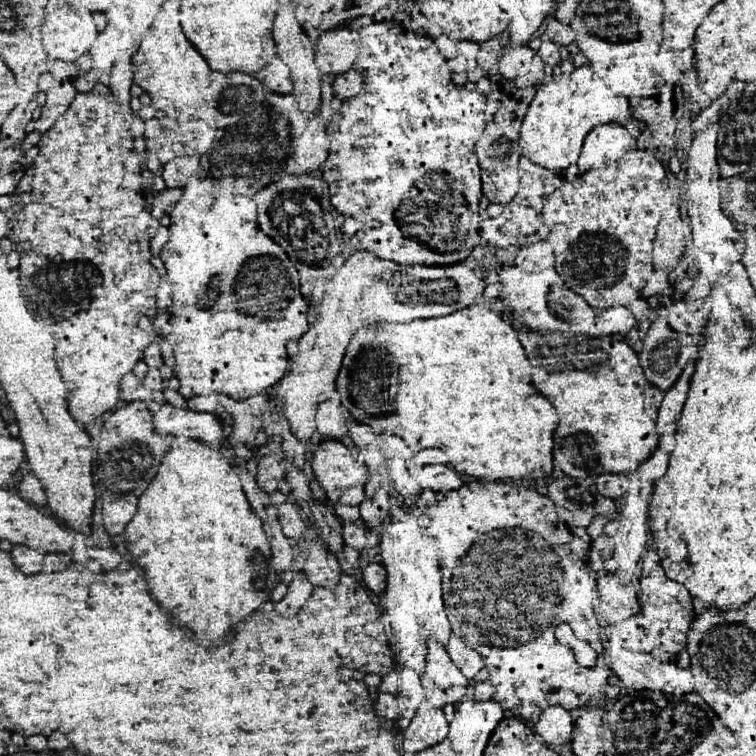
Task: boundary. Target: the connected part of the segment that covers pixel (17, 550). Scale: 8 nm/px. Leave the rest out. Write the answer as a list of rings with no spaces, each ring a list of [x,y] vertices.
[[[15,545],[13,547],[13,559],[15,563],[23,569],[27,575],[35,575],[41,571],[41,555],[25,545]]]

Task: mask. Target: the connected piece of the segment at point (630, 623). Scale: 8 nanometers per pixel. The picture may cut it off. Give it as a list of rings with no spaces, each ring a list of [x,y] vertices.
[[[653,549],[643,551],[643,573],[639,581],[639,609],[617,625],[617,635],[625,641],[625,647],[633,651],[647,651],[657,659],[671,659],[685,647],[685,637],[691,621],[691,595],[689,591],[665,577],[659,563],[659,555]]]

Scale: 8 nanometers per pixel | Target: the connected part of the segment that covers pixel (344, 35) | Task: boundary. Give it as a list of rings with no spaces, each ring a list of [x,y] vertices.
[[[349,27],[331,29],[321,33],[313,45],[317,55],[317,65],[323,73],[345,73],[355,67],[359,57],[359,39],[357,33]]]

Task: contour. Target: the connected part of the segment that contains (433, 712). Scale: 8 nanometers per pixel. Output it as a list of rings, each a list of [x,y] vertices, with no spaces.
[[[423,701],[415,713],[415,717],[409,721],[409,725],[403,731],[401,745],[407,753],[417,753],[423,747],[435,745],[443,735],[447,733],[447,719],[441,709],[435,709],[429,705],[429,701]]]

